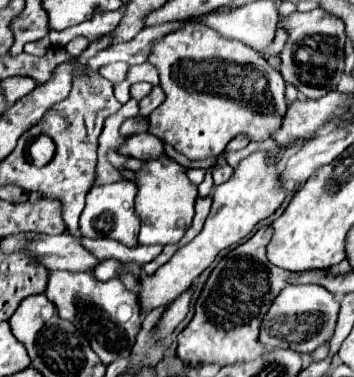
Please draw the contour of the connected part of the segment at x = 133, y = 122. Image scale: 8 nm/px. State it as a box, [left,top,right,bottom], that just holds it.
[121,117,149,135]

